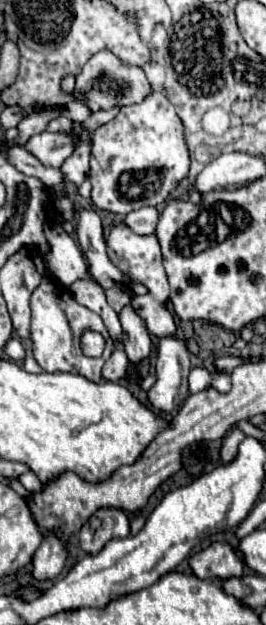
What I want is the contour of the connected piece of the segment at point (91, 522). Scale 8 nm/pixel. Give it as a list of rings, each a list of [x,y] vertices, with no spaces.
[[[104,507],[98,509],[80,529],[80,547],[96,555],[110,539],[120,539],[130,535],[130,523],[122,509]]]

